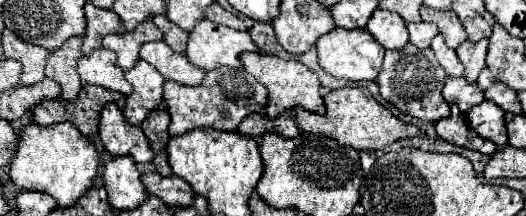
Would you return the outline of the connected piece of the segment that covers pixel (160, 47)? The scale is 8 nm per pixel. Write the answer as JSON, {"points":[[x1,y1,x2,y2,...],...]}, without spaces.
{"points":[[146,42,140,50,140,58,150,62,166,80,196,86,202,84,206,72,202,68,196,68,190,64,190,60,184,54,172,52,168,44,164,42]]}

